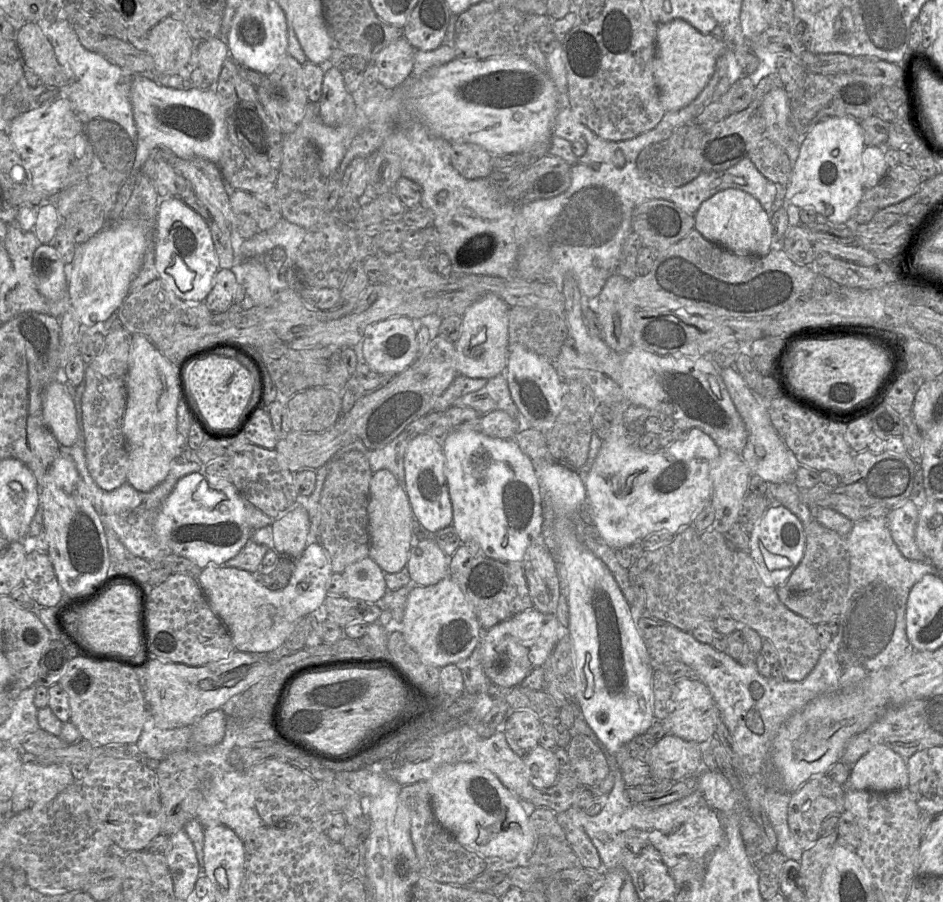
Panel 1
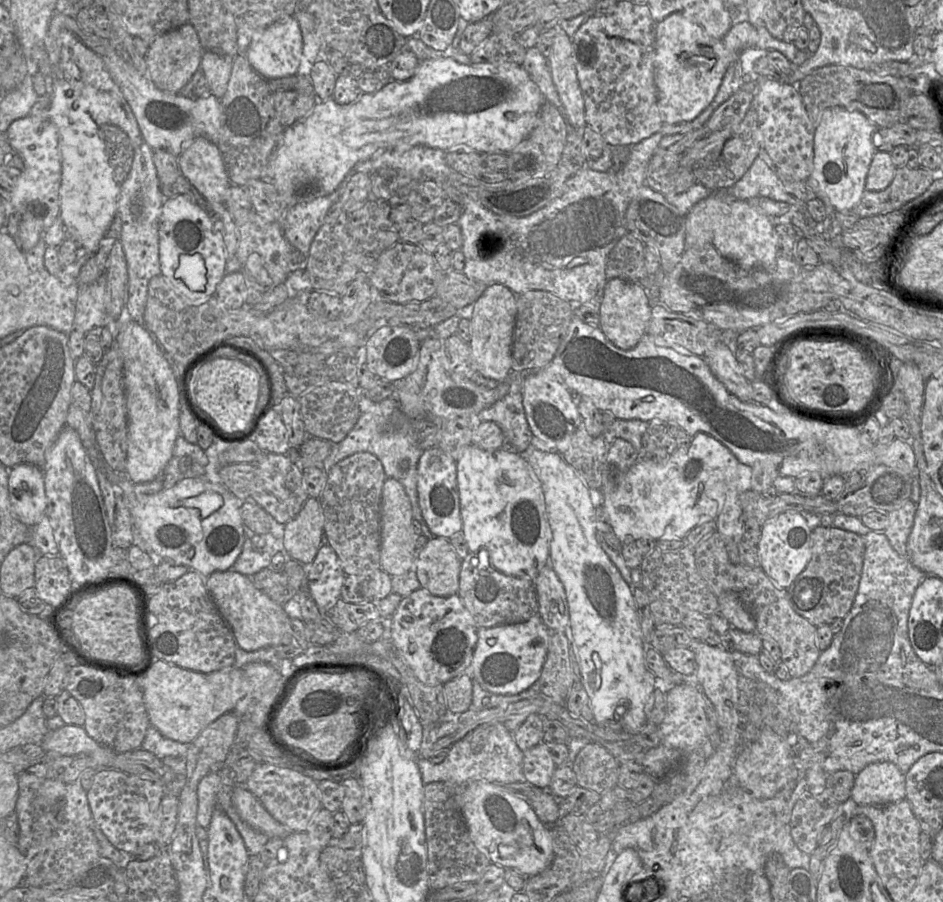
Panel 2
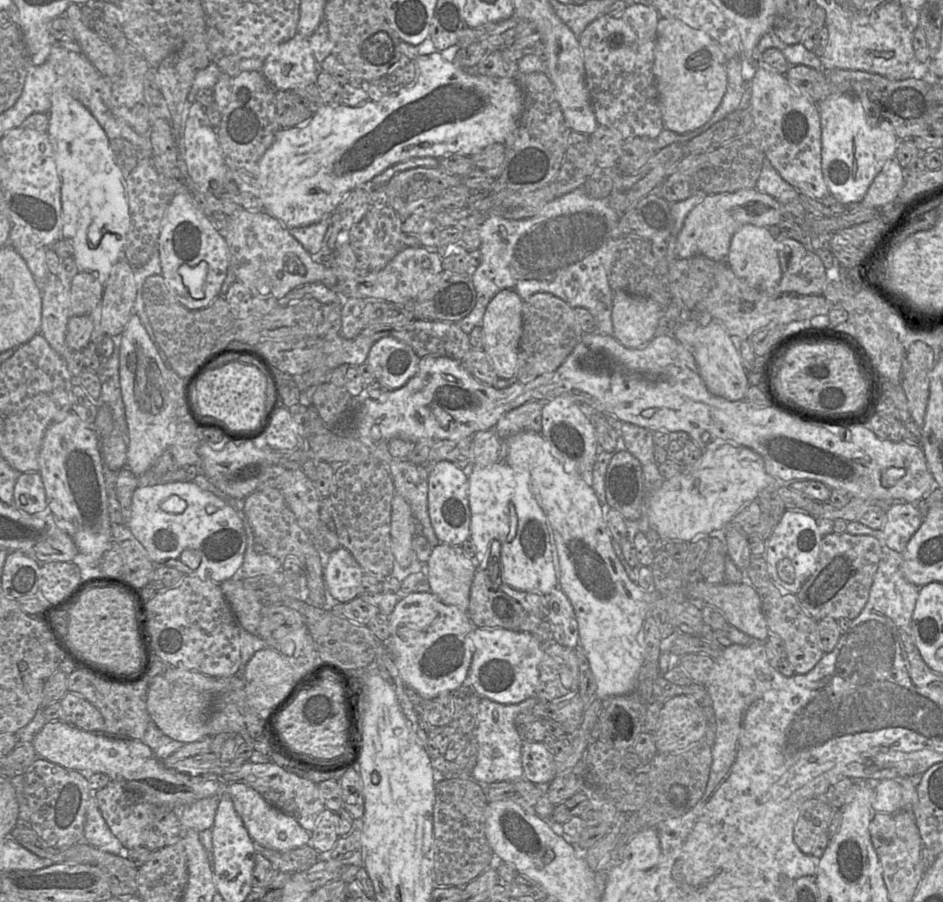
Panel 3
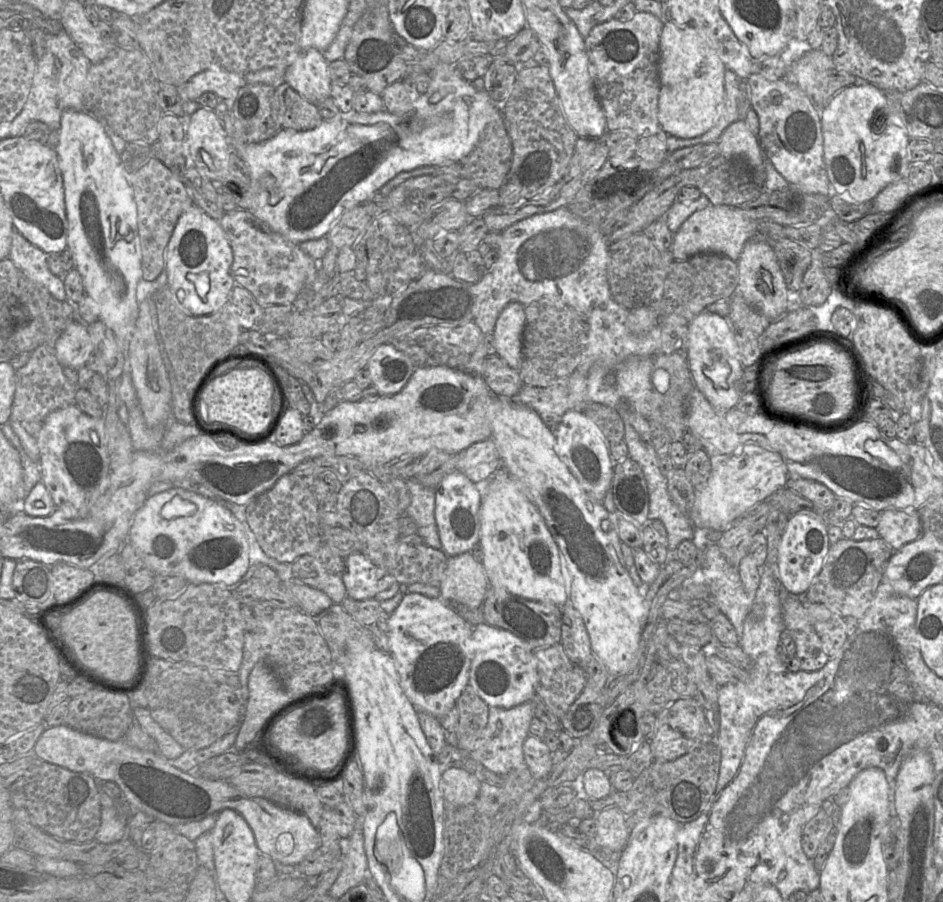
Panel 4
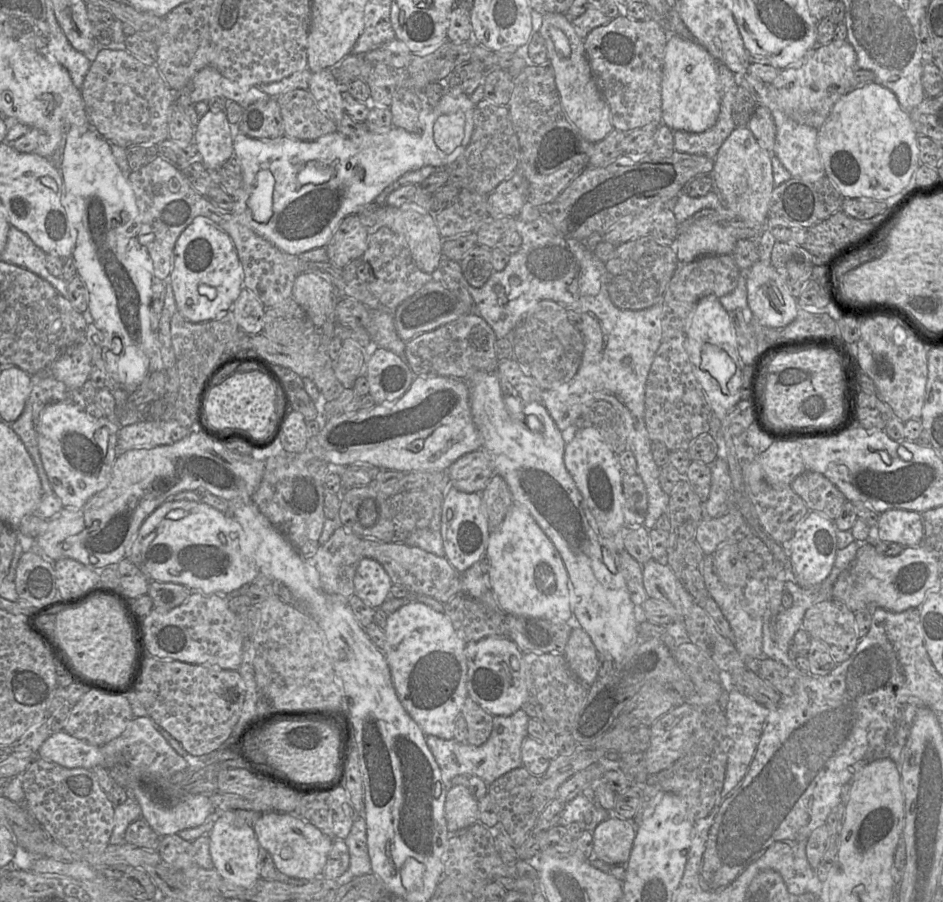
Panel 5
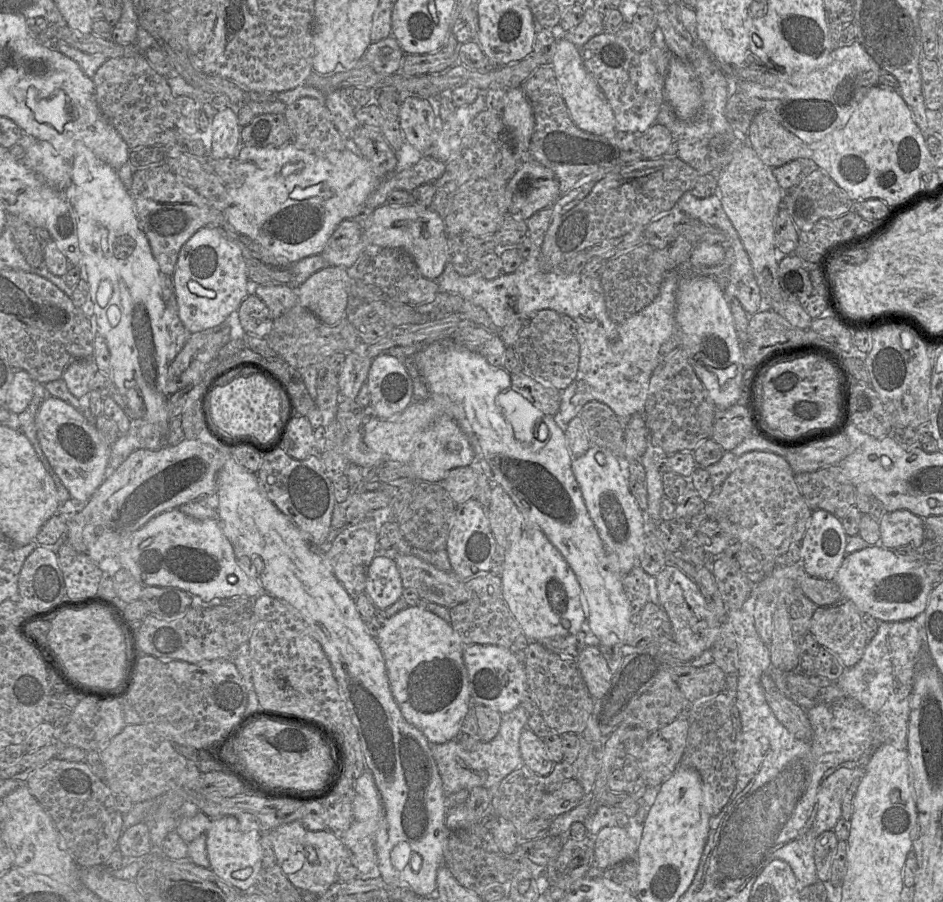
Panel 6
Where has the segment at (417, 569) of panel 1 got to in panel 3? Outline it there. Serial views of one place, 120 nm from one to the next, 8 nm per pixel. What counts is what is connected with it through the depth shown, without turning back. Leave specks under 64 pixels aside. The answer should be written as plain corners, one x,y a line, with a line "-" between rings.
440,542
426,562
430,591
442,602
467,612
476,563
460,546

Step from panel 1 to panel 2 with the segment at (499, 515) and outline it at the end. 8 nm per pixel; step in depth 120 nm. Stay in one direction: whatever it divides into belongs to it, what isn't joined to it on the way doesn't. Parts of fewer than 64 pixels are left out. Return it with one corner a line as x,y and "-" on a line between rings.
470,444
463,448
460,458
456,461
456,465
457,465
457,487
460,499
461,518
463,523
461,532
463,533
466,539
468,552
471,551
474,553
473,558
476,558
477,564
479,564
480,551
486,549
490,555
489,556
490,563
495,569
507,575
521,577
534,581
534,579
539,574
540,570
543,567
549,565
550,545
552,535
547,518
542,485
536,473
534,472
532,466
525,459
525,457
517,451
508,451
504,449
487,451
477,447
474,444

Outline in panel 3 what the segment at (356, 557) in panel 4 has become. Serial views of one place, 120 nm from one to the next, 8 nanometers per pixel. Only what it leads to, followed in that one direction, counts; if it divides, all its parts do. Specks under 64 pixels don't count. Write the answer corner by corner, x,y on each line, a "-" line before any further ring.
339,547
326,557
323,578
332,602
348,602
358,597
364,571
354,556

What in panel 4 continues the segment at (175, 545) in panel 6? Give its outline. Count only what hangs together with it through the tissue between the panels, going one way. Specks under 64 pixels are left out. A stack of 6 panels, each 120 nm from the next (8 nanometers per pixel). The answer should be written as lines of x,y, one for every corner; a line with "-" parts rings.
182,488
148,496
133,517
128,541
155,575
180,576
193,584
228,586
238,582
250,566
249,544
237,518
218,502

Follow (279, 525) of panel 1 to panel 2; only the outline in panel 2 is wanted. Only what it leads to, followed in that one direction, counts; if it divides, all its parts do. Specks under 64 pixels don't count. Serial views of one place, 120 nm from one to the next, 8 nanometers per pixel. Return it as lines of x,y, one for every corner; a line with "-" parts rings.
309,497
300,512
284,524
283,549
294,560
308,565
323,544
327,539
322,508
318,498

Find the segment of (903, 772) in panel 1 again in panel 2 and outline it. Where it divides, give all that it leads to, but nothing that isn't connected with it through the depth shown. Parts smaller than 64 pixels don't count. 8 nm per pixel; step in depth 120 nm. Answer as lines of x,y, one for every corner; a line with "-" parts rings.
891,762
871,763
856,774
850,797
858,805
887,805
905,798
905,774

